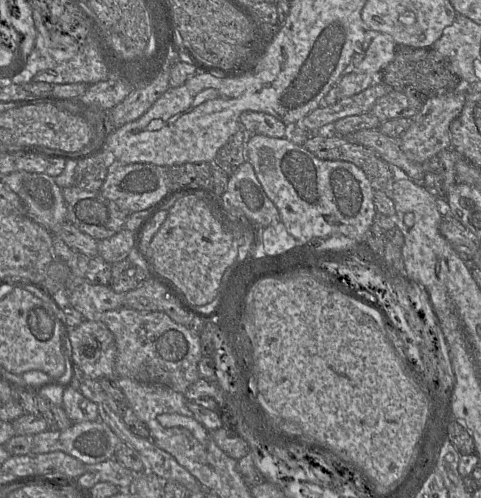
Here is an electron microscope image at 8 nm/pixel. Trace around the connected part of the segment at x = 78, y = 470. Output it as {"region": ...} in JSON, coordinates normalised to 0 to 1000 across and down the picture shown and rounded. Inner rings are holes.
{"region":[[[133,908],[71,914],[71,952],[100,960],[154,962],[179,948],[179,934]]]}

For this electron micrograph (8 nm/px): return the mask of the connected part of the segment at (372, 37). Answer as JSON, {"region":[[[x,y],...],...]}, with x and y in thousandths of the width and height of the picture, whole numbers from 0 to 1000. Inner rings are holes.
{"region":[[[763,58],[751,102],[732,112],[728,139],[788,151],[819,116],[821,100],[823,86],[813,72]]]}

